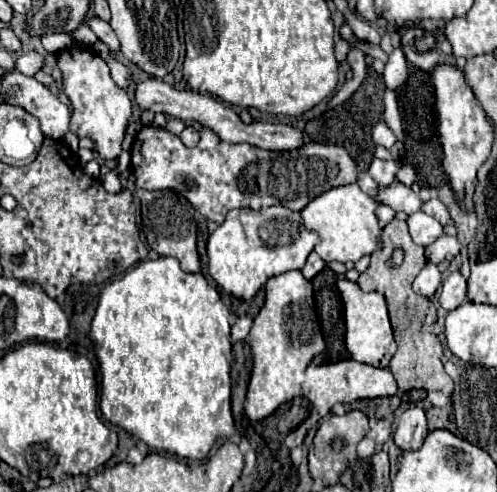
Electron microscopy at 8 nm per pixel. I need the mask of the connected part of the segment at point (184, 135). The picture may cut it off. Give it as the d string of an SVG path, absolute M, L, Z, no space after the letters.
M187 126L187 128L181 132L181 142L183 142L187 148L193 148L193 146L199 142L199 132L197 132L193 126Z

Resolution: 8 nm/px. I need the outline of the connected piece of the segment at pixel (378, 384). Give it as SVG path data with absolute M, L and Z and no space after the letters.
M341 360L335 364L321 364L315 366L311 364L305 372L305 382L303 382L303 396L311 402L311 414L305 422L301 422L287 438L285 438L285 446L297 448L303 444L307 432L317 424L317 420L321 420L323 416L327 416L331 412L331 408L341 402L341 404L349 404L353 400L367 400L367 398L387 398L387 396L395 396L397 394L397 382L391 374L389 368L375 368L369 364L361 364L355 360Z

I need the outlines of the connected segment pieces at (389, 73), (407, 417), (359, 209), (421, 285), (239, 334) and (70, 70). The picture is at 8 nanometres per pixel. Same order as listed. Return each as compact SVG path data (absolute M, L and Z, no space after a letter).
M394 49L389 56L391 58L389 58L385 72L383 72L385 84L391 88L399 88L407 80L407 60L405 60L402 49Z
M411 406L397 418L393 440L395 440L395 446L403 452L419 450L419 446L423 446L427 432L429 430L427 430L425 410L419 406Z
M347 184L339 188L331 188L329 192L323 192L313 202L307 204L307 208L301 212L303 224L311 230L317 230L321 236L321 242L315 246L315 252L325 260L337 260L337 262L357 262L363 256L373 256L377 250L383 248L381 234L383 228L379 226L379 218L375 214L377 204L375 200L361 192L357 184Z
M427 262L425 268L421 270L421 274L415 278L415 284L413 284L413 290L421 296L427 296L431 298L435 294L435 290L439 288L441 284L441 272L437 270L435 264Z
M243 316L243 318L235 318L233 326L231 326L231 340L233 342L239 342L239 340L245 340L249 330L251 330L251 324L253 320L249 316Z
M71 44L57 52L57 66L63 72L63 92L73 104L71 132L79 138L91 138L103 160L115 160L121 154L121 142L133 112L131 98L113 82L103 58L91 48Z

